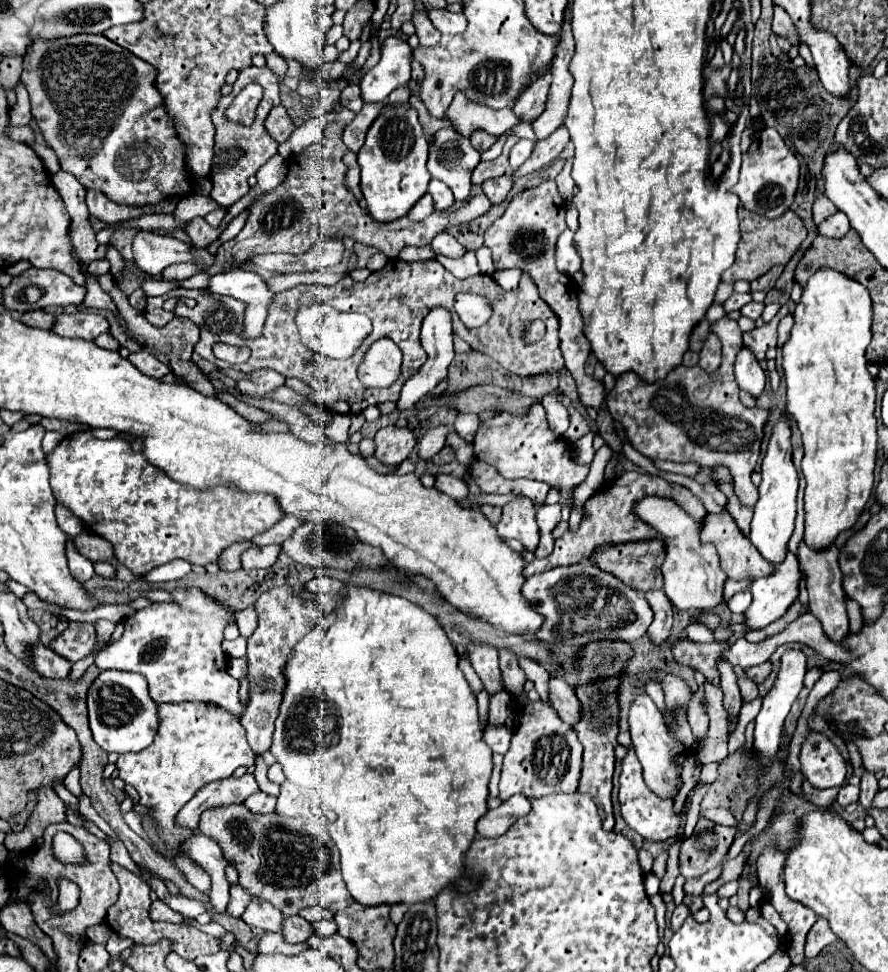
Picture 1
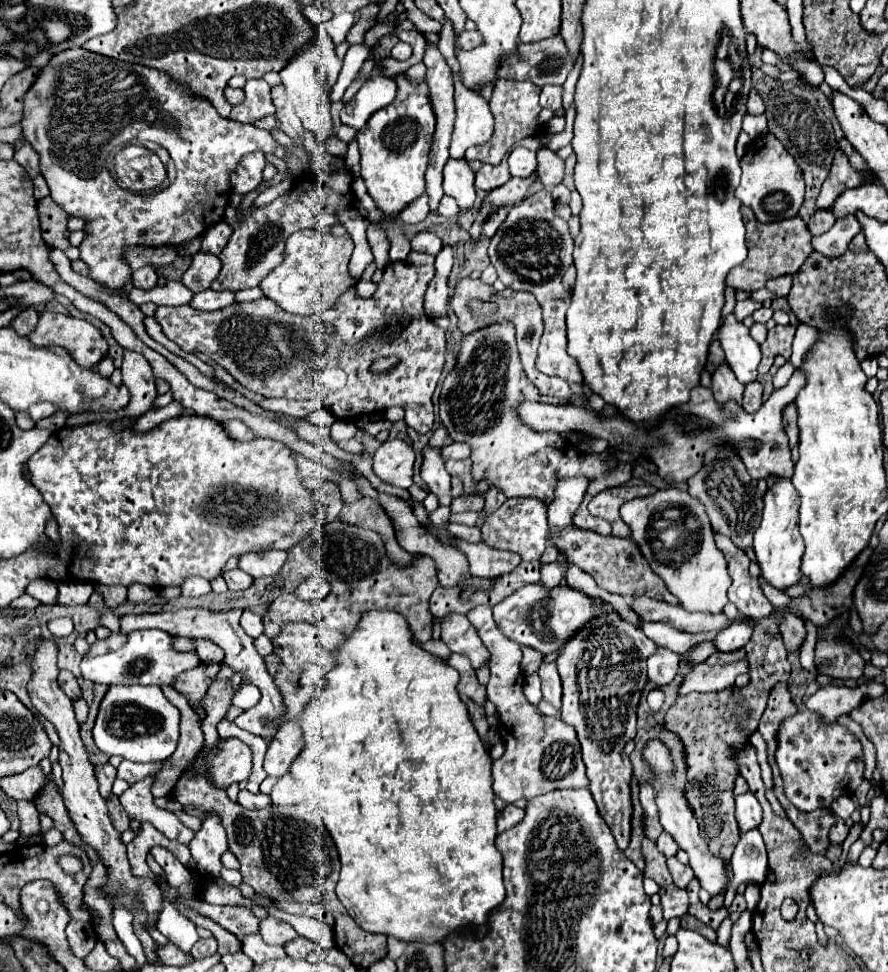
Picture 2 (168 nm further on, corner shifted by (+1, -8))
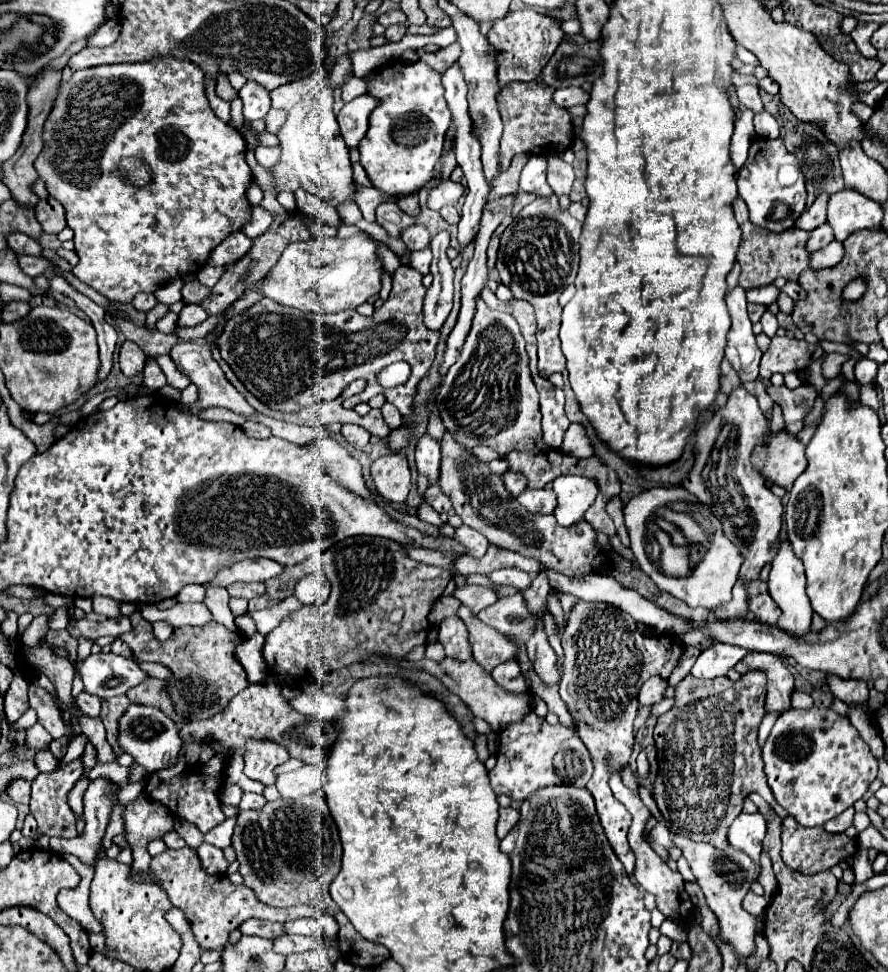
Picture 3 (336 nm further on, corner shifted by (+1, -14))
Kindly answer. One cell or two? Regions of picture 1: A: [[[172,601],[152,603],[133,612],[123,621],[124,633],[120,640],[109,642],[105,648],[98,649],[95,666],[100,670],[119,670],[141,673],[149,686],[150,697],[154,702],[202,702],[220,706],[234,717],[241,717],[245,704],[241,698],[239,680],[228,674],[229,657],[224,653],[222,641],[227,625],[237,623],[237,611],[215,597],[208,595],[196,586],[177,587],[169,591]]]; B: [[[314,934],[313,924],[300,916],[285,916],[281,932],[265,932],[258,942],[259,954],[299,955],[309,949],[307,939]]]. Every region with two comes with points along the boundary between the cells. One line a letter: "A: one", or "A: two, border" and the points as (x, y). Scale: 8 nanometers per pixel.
A: one
B: two, border (281, 932), (287, 942), (306, 942)

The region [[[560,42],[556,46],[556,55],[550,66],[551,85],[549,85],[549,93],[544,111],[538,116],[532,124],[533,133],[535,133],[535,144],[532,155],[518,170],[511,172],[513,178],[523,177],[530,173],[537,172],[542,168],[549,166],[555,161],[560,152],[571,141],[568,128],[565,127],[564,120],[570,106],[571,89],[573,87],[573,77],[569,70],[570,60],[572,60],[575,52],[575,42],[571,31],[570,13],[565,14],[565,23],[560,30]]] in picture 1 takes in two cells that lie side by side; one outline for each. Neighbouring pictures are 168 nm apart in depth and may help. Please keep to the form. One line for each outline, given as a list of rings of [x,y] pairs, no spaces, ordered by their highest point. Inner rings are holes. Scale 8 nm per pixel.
[[[570,13],[565,14],[565,23],[560,30],[560,42],[550,66],[551,85],[544,111],[532,124],[535,140],[544,140],[564,124],[570,106],[573,77],[569,70],[570,60],[575,52],[575,42],[571,31]]]
[[[561,125],[558,129],[555,129],[546,139],[535,140],[532,155],[518,170],[511,172],[513,178],[523,177],[533,171],[537,172],[549,166],[559,157],[560,152],[570,141],[568,128],[565,125]]]

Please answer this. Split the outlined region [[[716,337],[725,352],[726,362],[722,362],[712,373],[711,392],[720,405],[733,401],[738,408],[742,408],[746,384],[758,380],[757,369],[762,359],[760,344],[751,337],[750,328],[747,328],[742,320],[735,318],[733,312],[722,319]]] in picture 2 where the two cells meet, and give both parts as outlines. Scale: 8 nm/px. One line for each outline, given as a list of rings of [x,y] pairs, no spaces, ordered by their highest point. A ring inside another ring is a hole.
[[[734,313],[722,319],[716,337],[720,341],[726,362],[738,381],[751,384],[758,380],[758,365],[762,359],[760,344],[751,337],[750,328],[742,320],[735,318]]]
[[[722,362],[712,373],[711,392],[720,405],[733,401],[738,408],[742,408],[745,387],[746,384],[738,381],[727,362]]]

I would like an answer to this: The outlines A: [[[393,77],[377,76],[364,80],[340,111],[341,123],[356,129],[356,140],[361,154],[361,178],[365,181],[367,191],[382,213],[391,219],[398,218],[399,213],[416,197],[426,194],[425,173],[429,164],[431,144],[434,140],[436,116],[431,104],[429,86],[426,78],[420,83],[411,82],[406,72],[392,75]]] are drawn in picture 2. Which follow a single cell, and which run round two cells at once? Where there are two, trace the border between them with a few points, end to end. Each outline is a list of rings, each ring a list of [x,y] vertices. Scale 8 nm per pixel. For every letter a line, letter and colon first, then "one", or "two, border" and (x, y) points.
A: two, border (392, 78), (395, 83), (394, 97), (387, 104), (379, 108), (358, 132)

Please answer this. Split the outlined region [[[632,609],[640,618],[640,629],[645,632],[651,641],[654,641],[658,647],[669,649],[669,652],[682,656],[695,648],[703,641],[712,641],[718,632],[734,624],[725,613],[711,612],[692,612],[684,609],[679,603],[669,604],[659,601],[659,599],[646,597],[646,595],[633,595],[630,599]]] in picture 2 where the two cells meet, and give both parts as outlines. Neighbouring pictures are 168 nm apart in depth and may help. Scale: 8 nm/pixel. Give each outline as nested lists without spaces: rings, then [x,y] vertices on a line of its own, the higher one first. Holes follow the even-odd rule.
[[[633,595],[630,601],[640,620],[664,623],[687,633],[721,632],[734,624],[734,620],[723,612],[687,611],[679,603],[669,604],[646,595]]]
[[[640,620],[640,629],[658,647],[669,649],[669,652],[682,656],[703,641],[712,641],[718,632],[687,633],[664,623]]]

